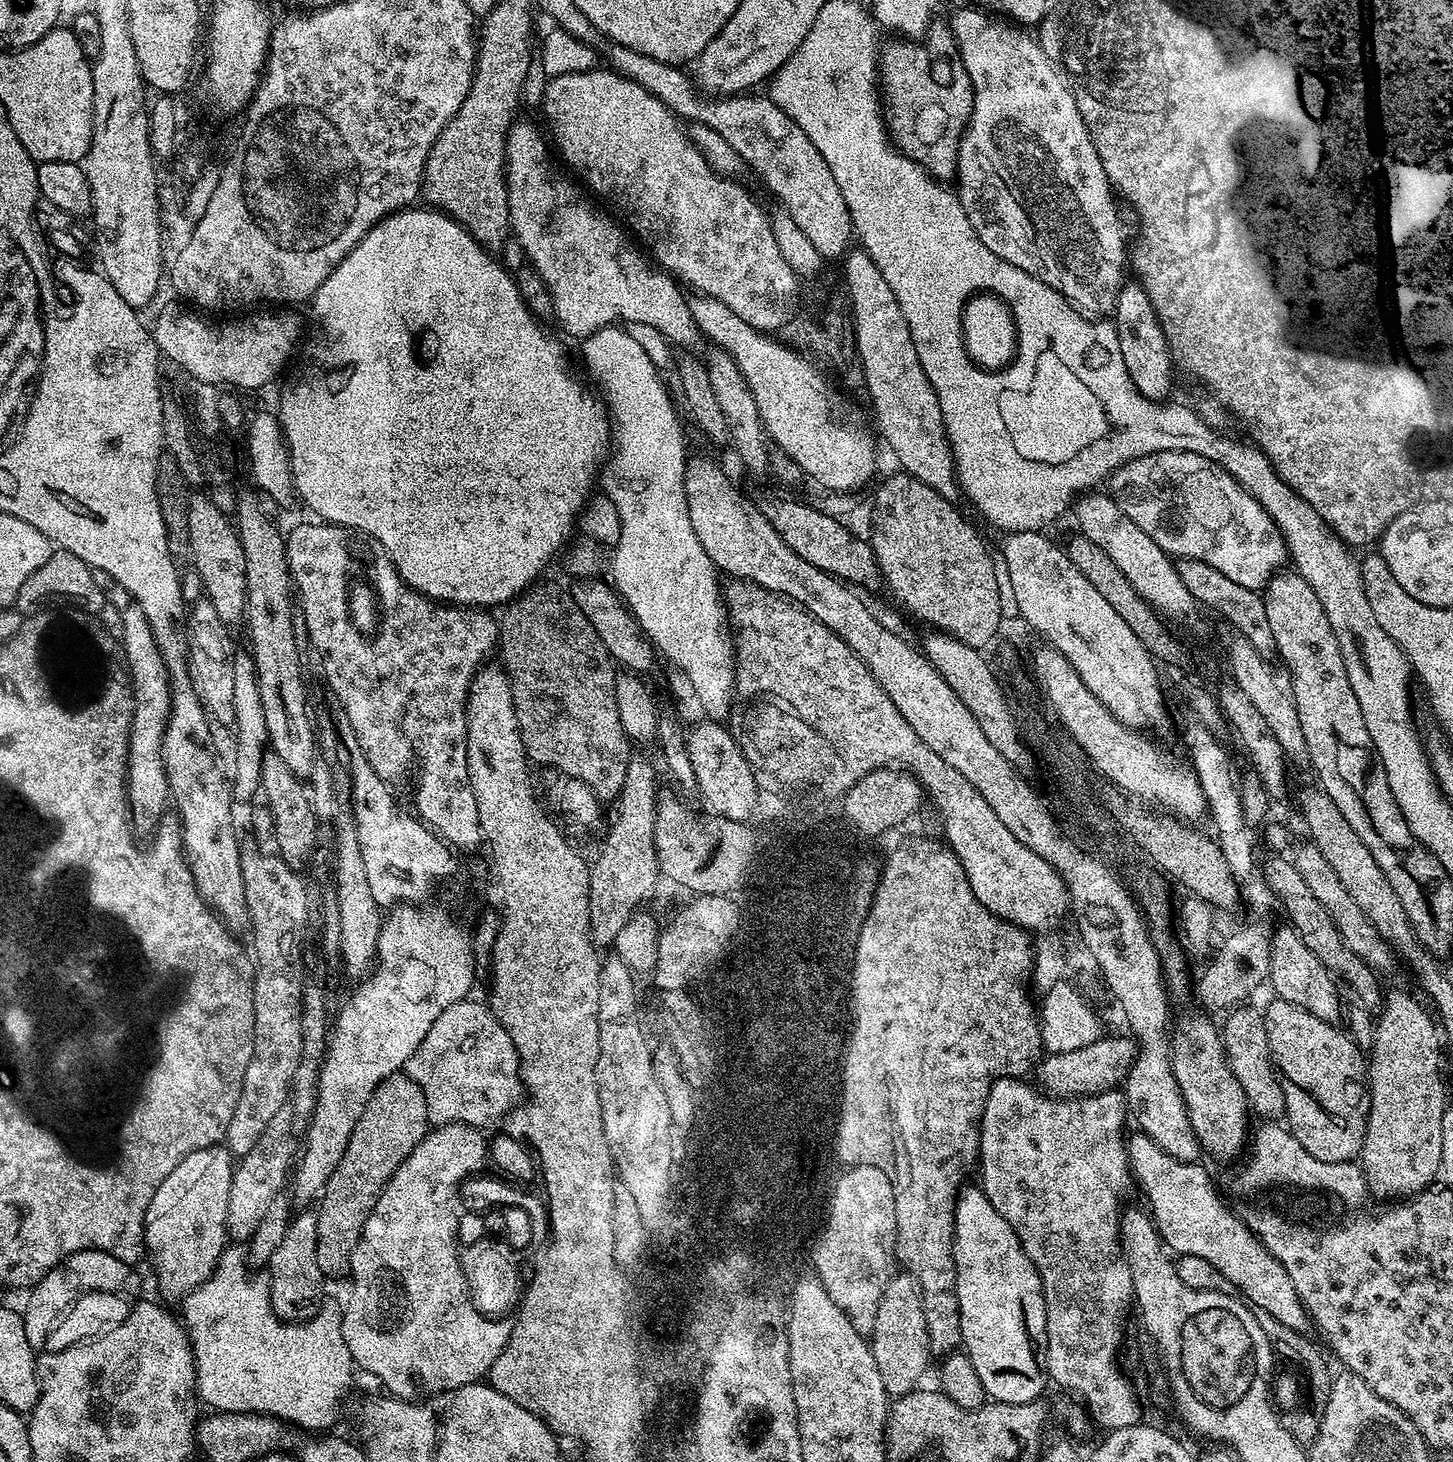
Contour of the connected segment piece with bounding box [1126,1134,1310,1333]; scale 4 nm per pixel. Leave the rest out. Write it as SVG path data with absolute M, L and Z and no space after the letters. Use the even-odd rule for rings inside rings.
M1143 1134L1135 1135L1129 1135L1126 1140L1128 1162L1138 1184L1144 1187L1144 1192L1148 1195L1146 1208L1157 1232L1160 1233L1165 1249L1171 1250L1176 1256L1194 1254L1194 1258L1206 1258L1206 1262L1210 1262L1210 1266L1214 1266L1214 1270L1218 1270L1218 1274L1222 1274L1229 1285L1232 1283L1237 1288L1235 1291L1253 1309L1270 1310L1270 1314L1274 1314L1274 1318L1278 1318L1282 1326L1290 1326L1290 1330L1295 1332L1307 1333L1310 1328L1310 1317L1304 1304L1298 1298L1298 1290L1294 1290L1294 1282L1290 1282L1290 1274L1286 1274L1286 1266L1282 1266L1282 1262L1278 1262L1276 1255L1266 1250L1266 1246L1262 1246L1258 1237L1240 1221L1240 1217L1229 1207L1225 1197L1223 1200L1216 1193L1216 1188L1212 1185L1212 1176L1203 1168L1203 1163L1182 1162L1166 1154L1166 1150L1158 1147L1150 1137Z

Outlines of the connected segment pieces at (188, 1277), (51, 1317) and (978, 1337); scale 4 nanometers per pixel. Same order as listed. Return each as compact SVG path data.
M213 1146L203 1148L178 1162L170 1174L166 1174L166 1182L158 1186L154 1198L150 1198L150 1206L144 1219L144 1247L147 1255L152 1256L152 1268L160 1279L160 1292L168 1300L183 1301L195 1288L202 1286L211 1278L216 1264L229 1243L228 1207L230 1206L230 1186L234 1171L234 1157L227 1147Z
M92 1249L68 1256L58 1266L52 1267L27 1293L29 1296L22 1307L21 1316L28 1340L34 1344L44 1342L66 1310L85 1293L127 1291L126 1288L132 1282L132 1272L131 1265L115 1258L108 1251Z
M979 1186L966 1188L959 1193L956 1202L956 1221L954 1222L955 1294L958 1298L958 1306L960 1307L960 1339L962 1341L962 1348L963 1351L968 1353L970 1362L974 1362L974 1370L978 1370L978 1378L982 1378L982 1386L984 1387L985 1393L995 1403L1031 1404L1041 1399L1039 1396L1043 1394L1044 1384L1046 1385L1046 1369L1042 1363L1042 1356L1038 1351L1038 1344L1036 1348L1035 1342L1032 1341L1032 1336L1038 1336L1038 1338L1046 1337L1046 1298L1044 1297L1042 1278L1040 1277L1040 1272L1034 1266L1034 1262L1030 1262L1027 1254L1020 1249L1020 1239L1018 1238L1018 1234L1014 1234L1010 1222L1006 1222L1006 1218L1002 1218L1002 1214L998 1214L998 1210L994 1210L994 1206L990 1206L984 1189Z

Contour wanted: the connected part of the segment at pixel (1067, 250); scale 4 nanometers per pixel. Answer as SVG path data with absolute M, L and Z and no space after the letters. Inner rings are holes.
M960 8L953 14L952 20L950 19L952 36L956 39L956 49L960 51L960 57L966 66L966 74L970 78L973 90L972 113L960 142L960 153L956 155L954 184L958 189L962 210L966 210L970 218L970 226L974 226L978 238L982 238L984 245L994 250L998 258L1010 262L1010 266L1018 266L1018 270L1026 270L1026 274L1038 278L1046 286L1062 294L1077 312L1089 318L1107 317L1115 309L1116 295L1120 293L1122 281L1125 279L1123 276L1124 268L1126 272L1126 248L1124 252L1124 232L1120 229L1120 218L1116 214L1117 201L1114 199L1112 184L1106 178L1106 170L1102 170L1102 158L1098 158L1098 150L1094 150L1094 142L1088 133L1088 125L1085 124L1078 110L1078 102L1061 69L1052 63L1051 58L1040 49L1039 43L1033 37L1031 40L1024 33L1027 31L1023 27L1013 26L987 11L979 11L975 12L972 8Z

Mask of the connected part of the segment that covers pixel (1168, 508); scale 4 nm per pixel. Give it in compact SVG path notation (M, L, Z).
M1155 452L1117 468L1106 481L1106 492L1139 527L1172 558L1196 559L1226 574L1233 582L1260 592L1289 563L1288 543L1266 510L1220 464L1189 452Z

